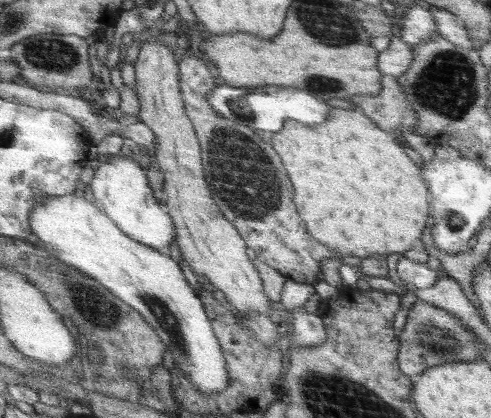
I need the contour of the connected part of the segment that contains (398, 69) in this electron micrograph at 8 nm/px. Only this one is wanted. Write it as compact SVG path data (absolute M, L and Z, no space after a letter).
M397 35L390 37L388 49L379 52L376 59L378 70L384 75L393 77L405 73L412 64L412 44L400 40Z

